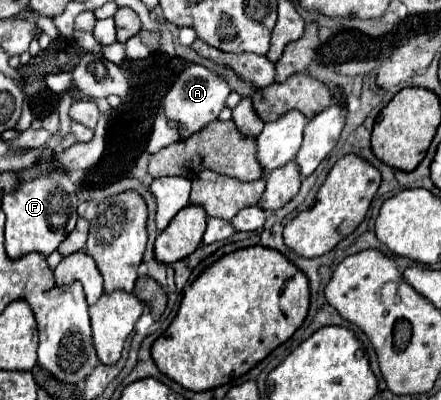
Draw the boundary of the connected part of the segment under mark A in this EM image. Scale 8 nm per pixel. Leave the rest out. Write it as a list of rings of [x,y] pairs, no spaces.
[[[187,65],[185,71],[177,77],[175,85],[169,89],[169,93],[163,99],[163,113],[167,121],[177,123],[179,141],[189,139],[193,133],[199,133],[203,127],[207,127],[211,121],[217,119],[221,109],[225,107],[225,99],[231,93],[229,85],[213,75],[207,67],[201,65]]]

